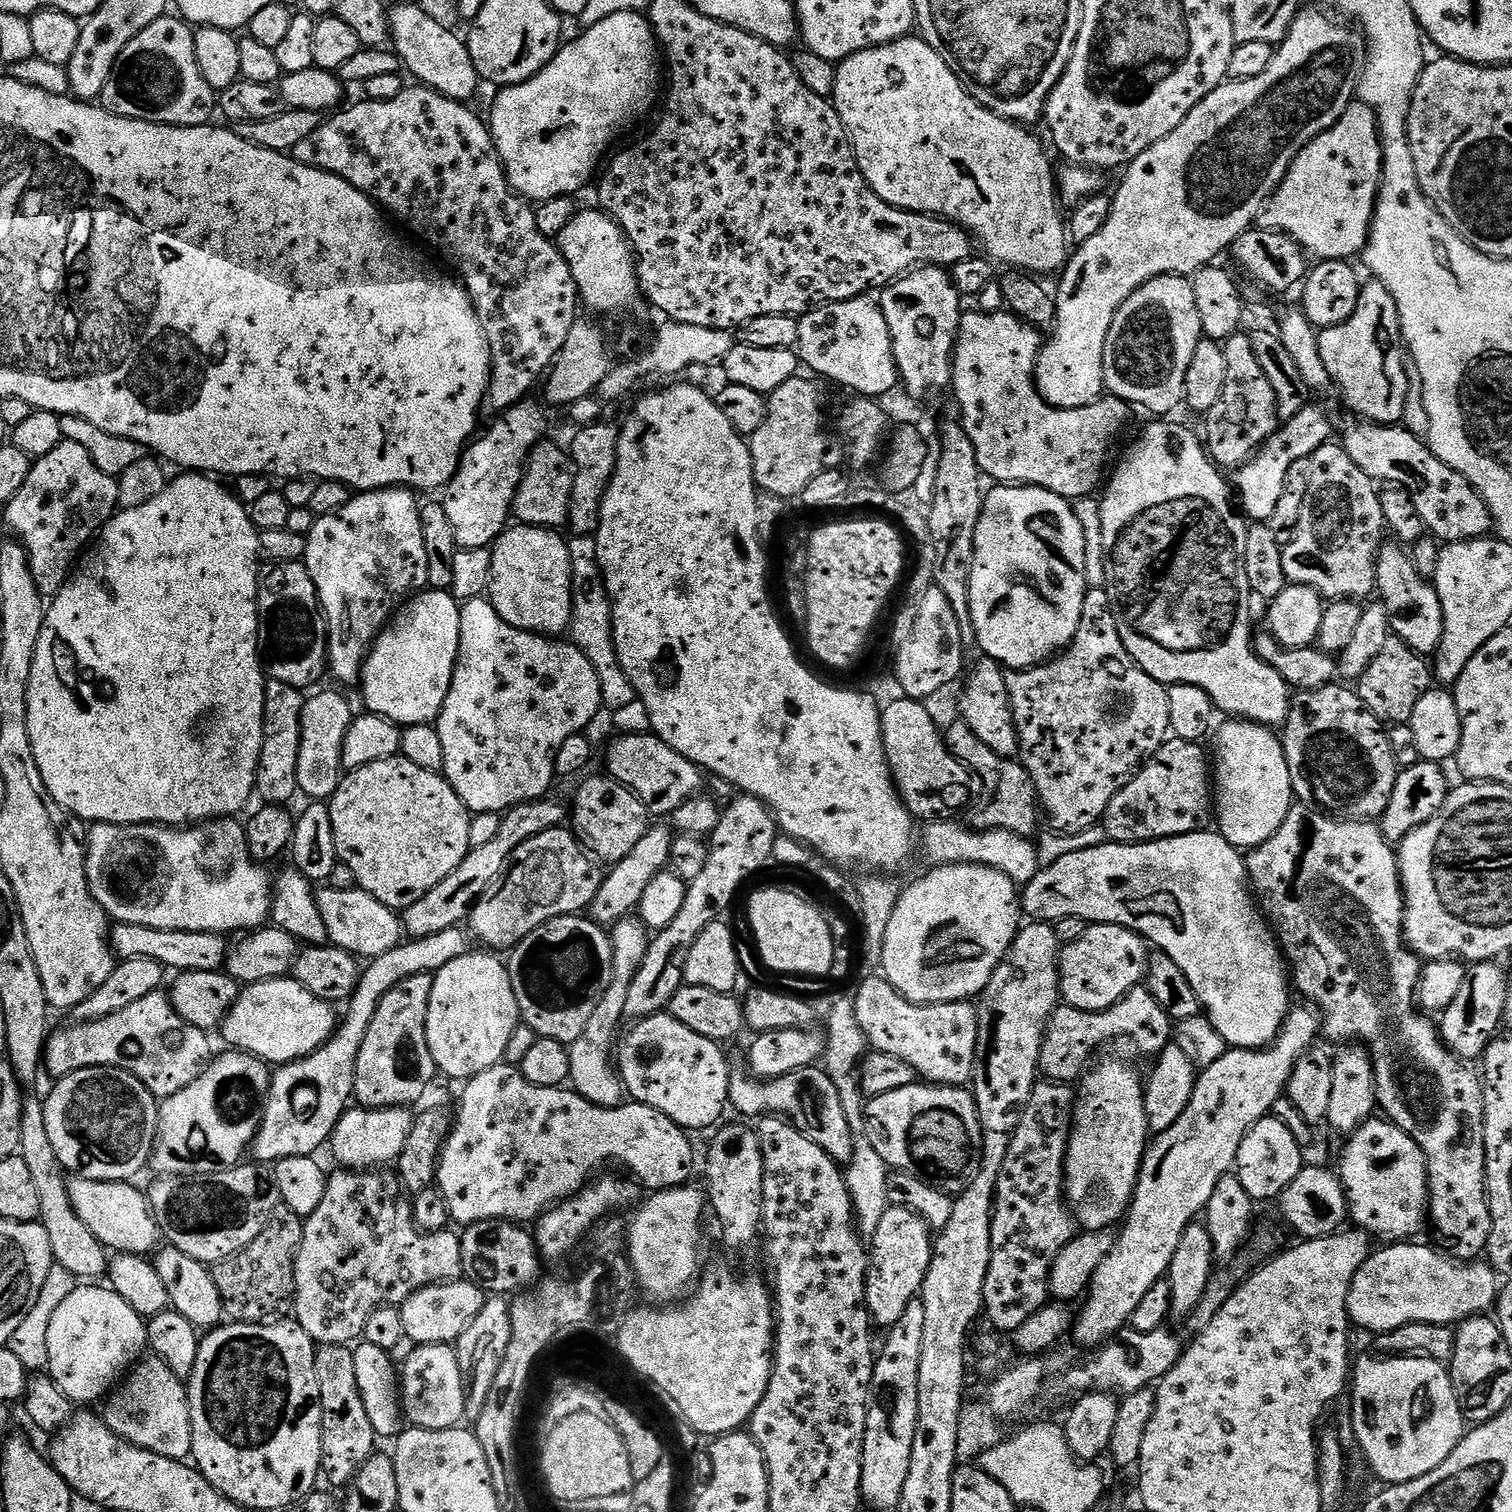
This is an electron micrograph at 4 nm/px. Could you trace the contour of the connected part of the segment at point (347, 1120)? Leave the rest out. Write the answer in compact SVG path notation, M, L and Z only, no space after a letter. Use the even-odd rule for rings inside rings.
M359 1106L349 1107L338 1126L332 1132L330 1149L332 1156L337 1160L337 1165L348 1170L376 1170L381 1166L395 1163L400 1156L406 1142L406 1138L412 1133L414 1123L413 1113L408 1108L362 1108Z

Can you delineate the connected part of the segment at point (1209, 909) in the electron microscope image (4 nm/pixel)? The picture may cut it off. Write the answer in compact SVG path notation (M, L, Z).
M1201 830L1171 836L1165 840L1151 840L1145 844L1126 844L1123 842L1105 842L1078 850L1074 854L1065 854L1058 858L1058 862L1041 867L1041 870L1030 883L1022 888L1022 912L1025 917L1036 922L1055 922L1062 918L1082 918L1089 924L1117 924L1128 928L1131 932L1137 932L1148 941L1153 949L1165 952L1170 958L1174 958L1174 966L1186 974L1186 982L1194 986L1194 994L1198 994L1200 1007L1206 1013L1208 1021L1222 1034L1222 1038L1232 1048L1258 1048L1265 1049L1273 1044L1284 1019L1288 1017L1290 1003L1288 1004L1288 988L1290 992L1290 972L1282 959L1282 953L1278 947L1278 941L1270 931L1270 925L1262 915L1259 907L1254 903L1254 893L1248 883L1248 865L1241 849L1234 847L1226 838L1216 830Z

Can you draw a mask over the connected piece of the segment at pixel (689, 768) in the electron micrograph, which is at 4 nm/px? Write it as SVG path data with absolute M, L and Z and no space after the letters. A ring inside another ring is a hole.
M655 734L647 735L618 737L608 748L606 772L641 800L649 817L668 818L674 810L678 810L678 806L701 791L702 772L694 762L682 758L678 750L666 746L666 742L659 740Z

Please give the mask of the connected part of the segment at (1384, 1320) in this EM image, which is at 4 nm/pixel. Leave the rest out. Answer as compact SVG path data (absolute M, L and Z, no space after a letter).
M1392 1242L1384 1248L1381 1252L1373 1251L1369 1255L1368 1260L1360 1269L1358 1274L1354 1274L1354 1282L1350 1286L1350 1294L1348 1295L1348 1319L1353 1325L1356 1324L1360 1328L1365 1328L1368 1332L1373 1334L1383 1334L1398 1330L1398 1326L1406 1326L1414 1322L1430 1322L1431 1324L1447 1324L1449 1326L1459 1325L1461 1320L1468 1320L1472 1316L1478 1316L1487 1313L1489 1309L1496 1303L1497 1295L1500 1291L1501 1281L1498 1279L1495 1268L1487 1262L1461 1262L1453 1260L1450 1256L1445 1256L1443 1252L1437 1250L1435 1247L1429 1246L1427 1248L1424 1244L1416 1244L1420 1242Z

